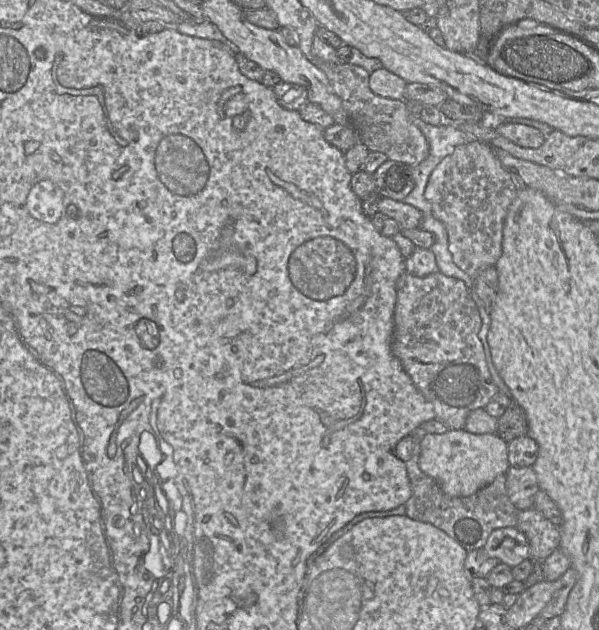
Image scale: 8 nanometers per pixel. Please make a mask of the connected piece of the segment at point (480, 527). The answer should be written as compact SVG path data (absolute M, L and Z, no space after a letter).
M419 426L410 432L413 441L411 458L405 462L412 493L407 502L409 518L427 522L441 529L467 552L484 547L490 533L502 527L516 527L519 510L511 502L506 489L506 474L498 475L490 484L468 497L446 494L440 485L419 467L421 443L427 432Z

